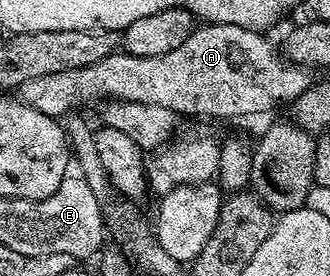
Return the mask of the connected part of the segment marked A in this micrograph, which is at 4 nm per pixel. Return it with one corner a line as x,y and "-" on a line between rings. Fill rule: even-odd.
208,24
196,27
193,34
189,34
189,38
185,38
185,42
181,42
181,46
177,46
177,50
169,50
169,54
161,54
160,56
131,56
125,50
117,50
109,58
101,58
101,62
97,62
91,66
81,66
75,70
61,70
57,74
41,74
41,78
29,78
24,84
20,84
17,89
18,99
24,104
33,106
37,110
41,110
41,114
46,116
54,116
56,118
66,117
68,114
79,110
82,104
87,104
90,100
99,100
98,102
106,102
108,100
124,100
125,102
141,102
149,106
165,106
169,110
173,110
180,117
183,116
208,116
211,120
235,120
238,116
255,116
258,112
267,112
270,108
275,108
278,104
288,105
302,92
310,88
313,83
312,73
308,71
302,64
293,64
286,59
282,51
279,52
266,40
263,32
255,32
251,28
242,28
241,26
233,26
232,24

